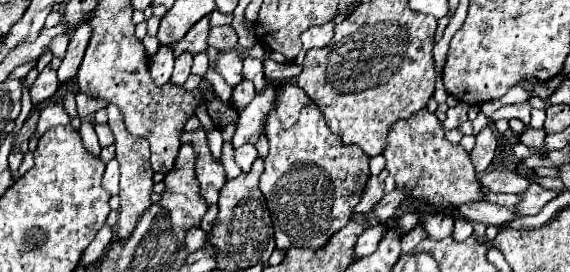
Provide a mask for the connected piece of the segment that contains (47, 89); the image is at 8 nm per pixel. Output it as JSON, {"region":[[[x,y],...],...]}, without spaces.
{"region":[[[46,66],[44,72],[40,72],[38,80],[34,82],[34,86],[32,86],[32,90],[30,90],[32,104],[40,104],[40,102],[52,98],[52,96],[56,94],[58,86],[60,86],[60,82],[58,82],[58,78],[56,78],[56,70],[52,70],[50,66]]]}

